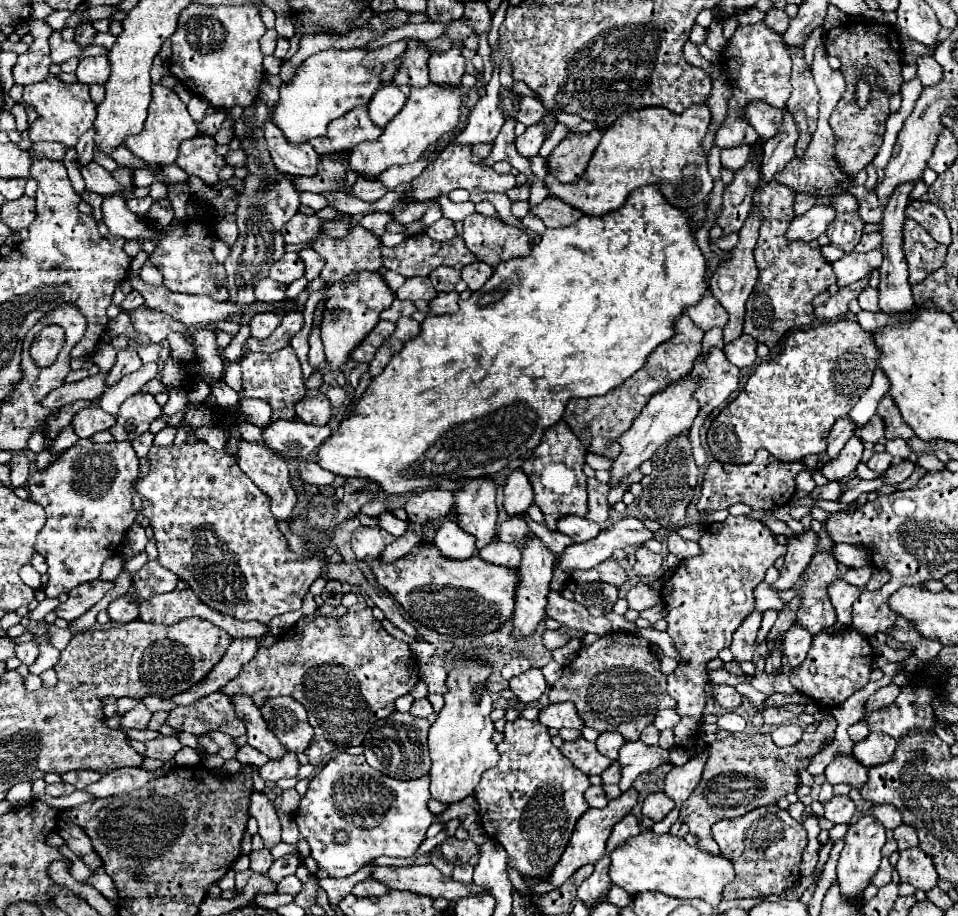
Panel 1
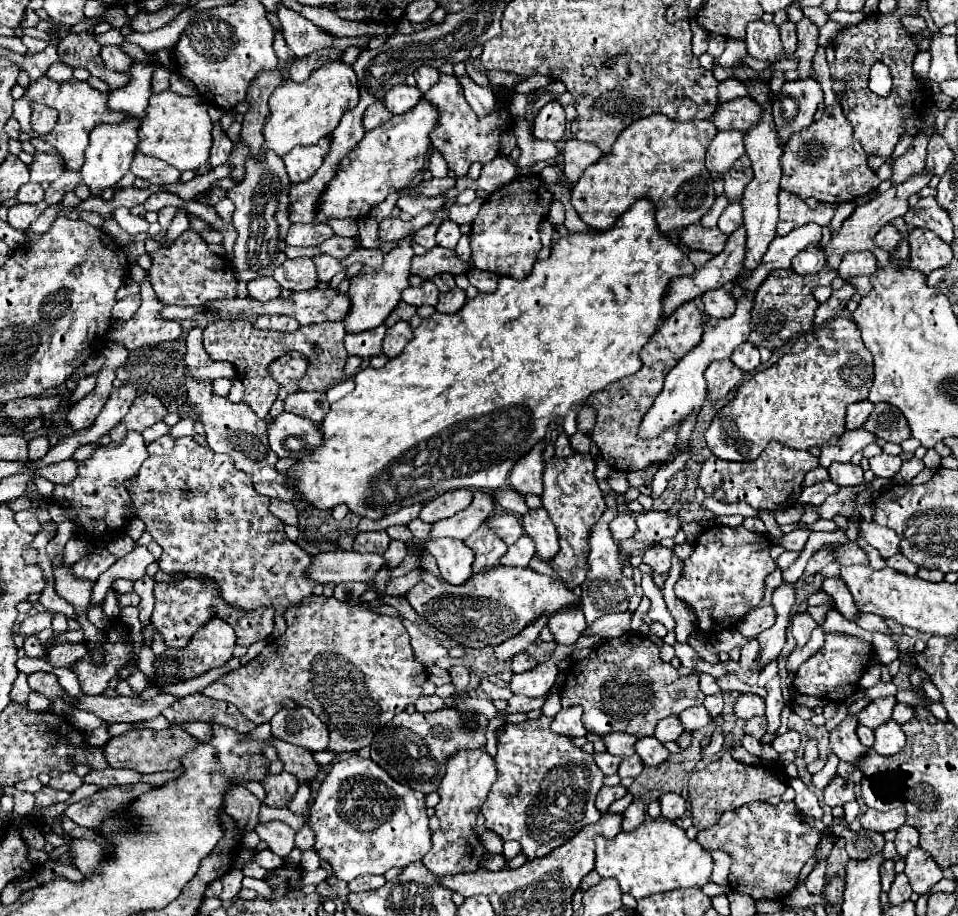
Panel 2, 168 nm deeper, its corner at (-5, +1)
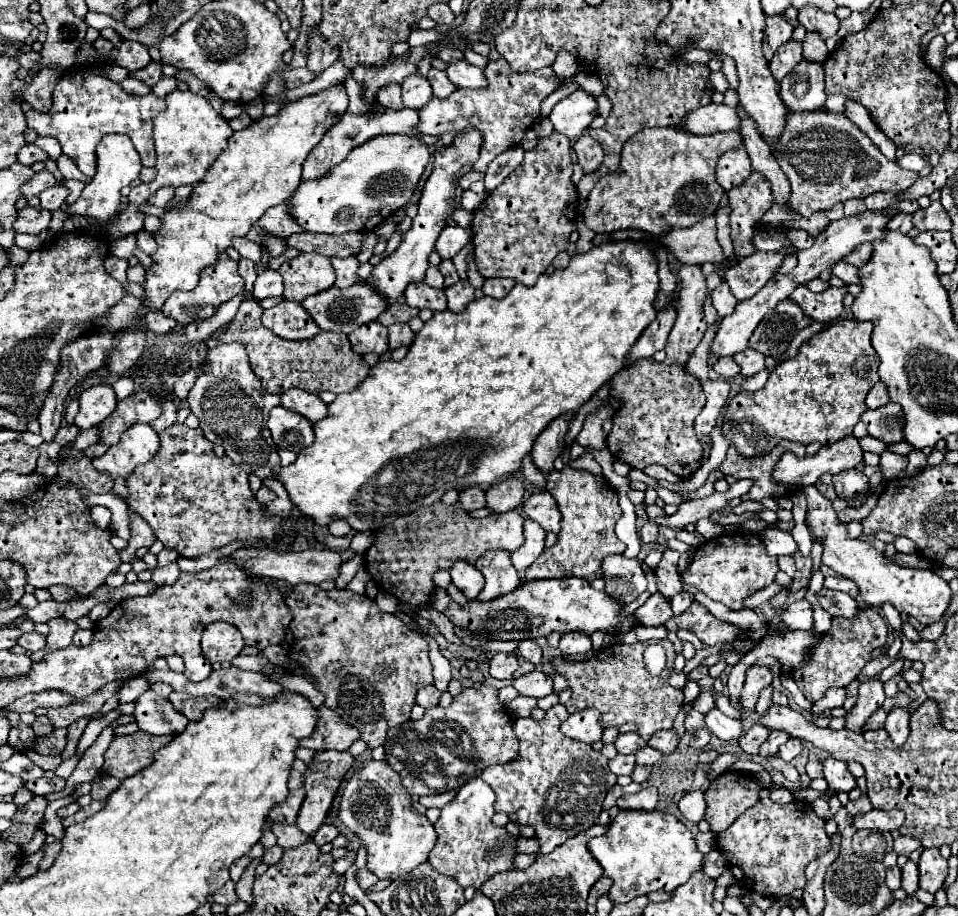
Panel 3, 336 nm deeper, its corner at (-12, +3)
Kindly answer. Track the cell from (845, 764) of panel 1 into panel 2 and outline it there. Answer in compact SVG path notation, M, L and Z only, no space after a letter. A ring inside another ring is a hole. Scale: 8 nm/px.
M847 715L833 731L831 731L831 749L833 753L841 759L841 761L847 761L847 763L857 763L867 747L861 745L861 741L857 739L857 727L859 727L859 721L855 715Z

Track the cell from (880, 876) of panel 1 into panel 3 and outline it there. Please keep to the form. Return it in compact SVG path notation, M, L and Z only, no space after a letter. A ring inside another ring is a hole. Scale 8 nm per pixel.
M890 867L886 869L886 887L890 891L900 889L900 867Z

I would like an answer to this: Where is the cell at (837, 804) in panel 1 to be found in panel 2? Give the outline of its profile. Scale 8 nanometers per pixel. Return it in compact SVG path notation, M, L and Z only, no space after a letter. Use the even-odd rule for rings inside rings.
M835 775L831 779L831 783L823 789L823 797L825 797L825 803L829 807L845 805L847 801L853 801L855 799L855 795L853 795L853 783L841 779L839 775Z

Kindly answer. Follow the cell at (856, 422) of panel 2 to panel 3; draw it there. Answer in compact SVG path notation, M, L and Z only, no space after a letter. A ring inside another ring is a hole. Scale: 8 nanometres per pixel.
M876 383L866 397L866 407L876 409L876 407L882 407L884 403L888 403L888 391L884 389L882 383Z

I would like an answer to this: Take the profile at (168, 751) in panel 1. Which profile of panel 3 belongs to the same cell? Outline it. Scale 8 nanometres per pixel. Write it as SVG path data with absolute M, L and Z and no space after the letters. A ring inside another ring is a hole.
M144 731L132 735L114 737L108 751L104 753L104 767L106 775L118 777L120 781L132 777L154 763L154 753L168 745L174 737L172 735L150 735Z

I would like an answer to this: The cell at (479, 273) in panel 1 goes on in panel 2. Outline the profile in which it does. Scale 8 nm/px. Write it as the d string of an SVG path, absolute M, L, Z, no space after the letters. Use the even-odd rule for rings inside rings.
M471 269L467 273L467 279L473 287L477 287L477 291L481 293L493 293L497 289L497 279L499 275L489 273L489 271L479 271L479 269Z

